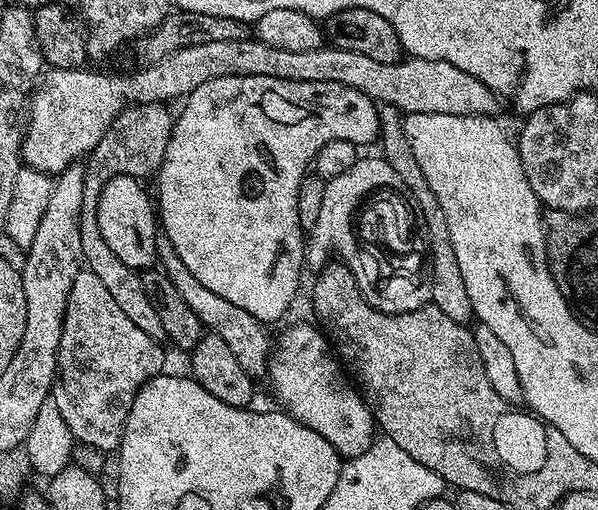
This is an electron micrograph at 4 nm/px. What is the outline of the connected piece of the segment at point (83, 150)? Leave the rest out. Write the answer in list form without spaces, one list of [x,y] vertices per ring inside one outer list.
[[[255,36],[241,40],[209,40],[205,44],[193,44],[193,48],[171,50],[161,56],[161,60],[139,68],[143,70],[136,74],[98,74],[87,69],[48,69],[30,95],[22,161],[26,165],[28,162],[32,171],[57,176],[65,168],[86,159],[117,115],[132,104],[165,104],[169,98],[183,100],[214,78],[225,76],[244,80],[273,76],[298,82],[336,82],[369,96],[376,104],[396,106],[404,115],[495,116],[501,105],[496,91],[477,80],[477,76],[469,76],[469,72],[461,72],[461,68],[453,68],[453,64],[445,60],[408,57],[402,62],[381,64],[381,60],[369,60],[369,56],[361,56],[361,52],[337,50],[330,44],[318,50],[289,52],[260,42]]]

